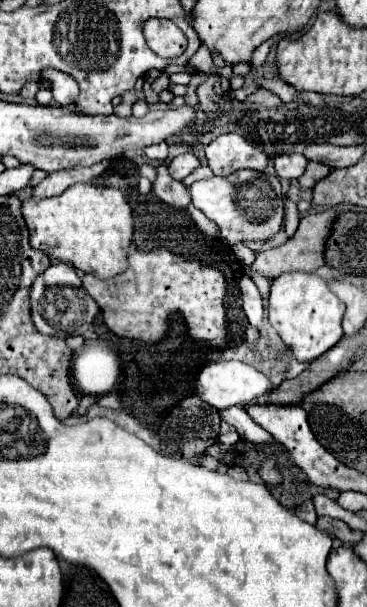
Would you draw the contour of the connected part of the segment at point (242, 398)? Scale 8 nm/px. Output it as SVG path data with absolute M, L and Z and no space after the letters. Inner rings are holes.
M208 362L200 374L196 376L196 394L208 402L210 406L222 410L228 406L244 406L256 398L260 398L262 394L266 394L270 390L270 382L264 374L260 374L256 368L244 364L244 362Z

